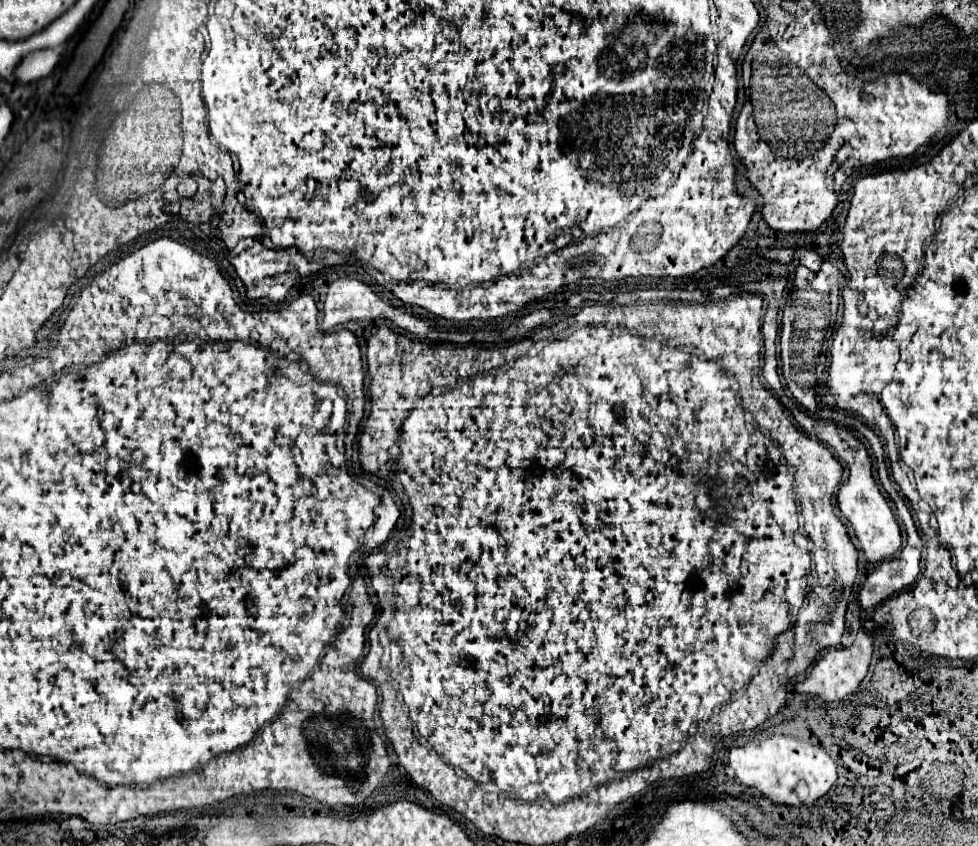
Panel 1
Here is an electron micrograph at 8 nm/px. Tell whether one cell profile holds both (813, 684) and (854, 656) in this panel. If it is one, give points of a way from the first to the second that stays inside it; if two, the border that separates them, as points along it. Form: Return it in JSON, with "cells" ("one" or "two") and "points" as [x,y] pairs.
{"cells":"one","points":[[834,668]]}

